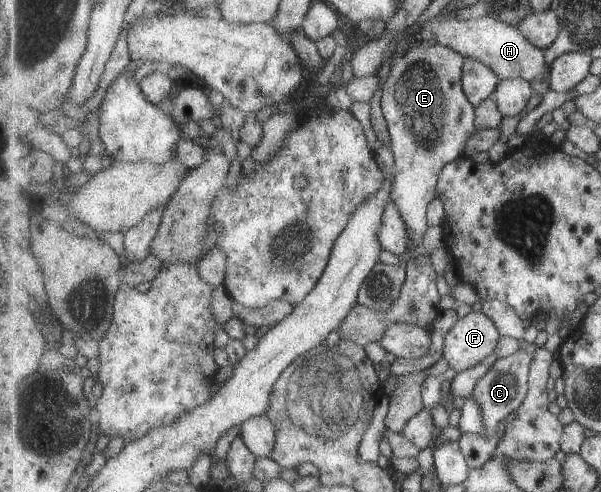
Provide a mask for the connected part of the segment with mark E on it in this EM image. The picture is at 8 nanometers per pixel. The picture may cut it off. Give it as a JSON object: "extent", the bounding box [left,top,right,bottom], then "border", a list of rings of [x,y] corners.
{"extent":[383,40,479,252],"border":[[[416,40],[407,50],[404,57],[392,66],[386,82],[383,84],[383,111],[388,121],[393,143],[391,150],[394,156],[394,178],[391,200],[400,209],[405,220],[411,243],[408,252],[414,252],[428,230],[426,210],[430,202],[437,198],[440,172],[456,158],[462,156],[465,142],[479,129],[476,126],[477,107],[471,103],[463,87],[463,66],[467,58],[460,52],[436,44],[421,46]]]}

